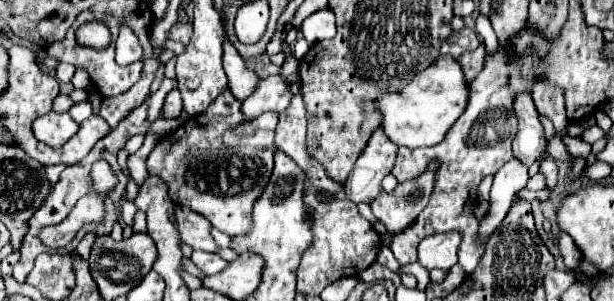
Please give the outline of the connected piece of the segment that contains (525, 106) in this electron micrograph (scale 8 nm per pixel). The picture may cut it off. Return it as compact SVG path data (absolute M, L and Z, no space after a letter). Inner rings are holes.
M522 91L520 95L516 95L514 111L518 119L518 133L512 143L514 157L526 165L532 165L536 159L542 157L546 139L530 91Z

